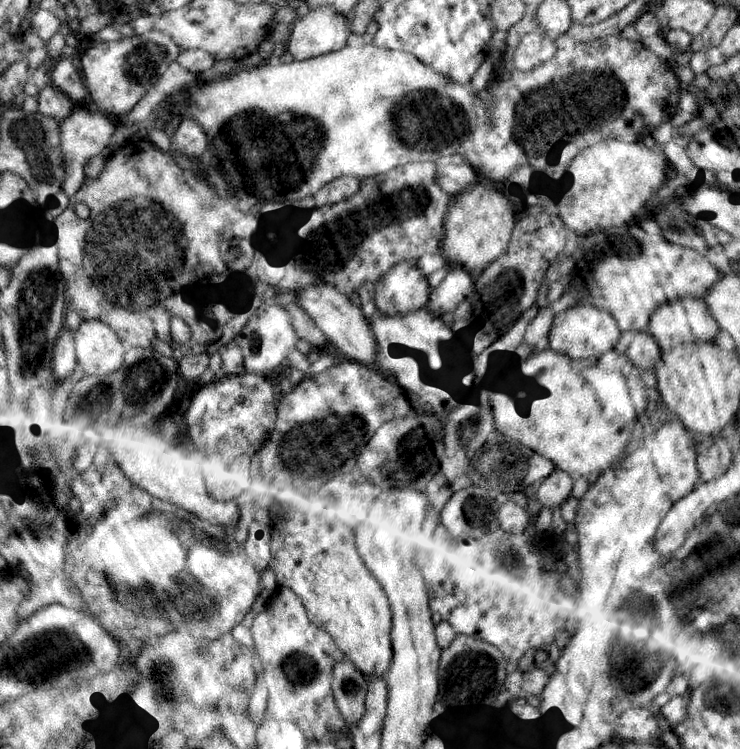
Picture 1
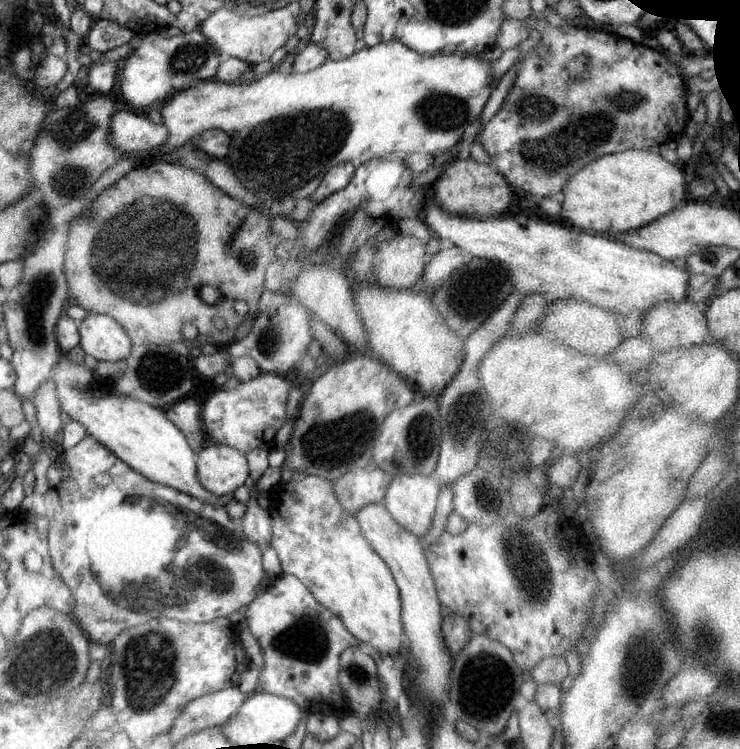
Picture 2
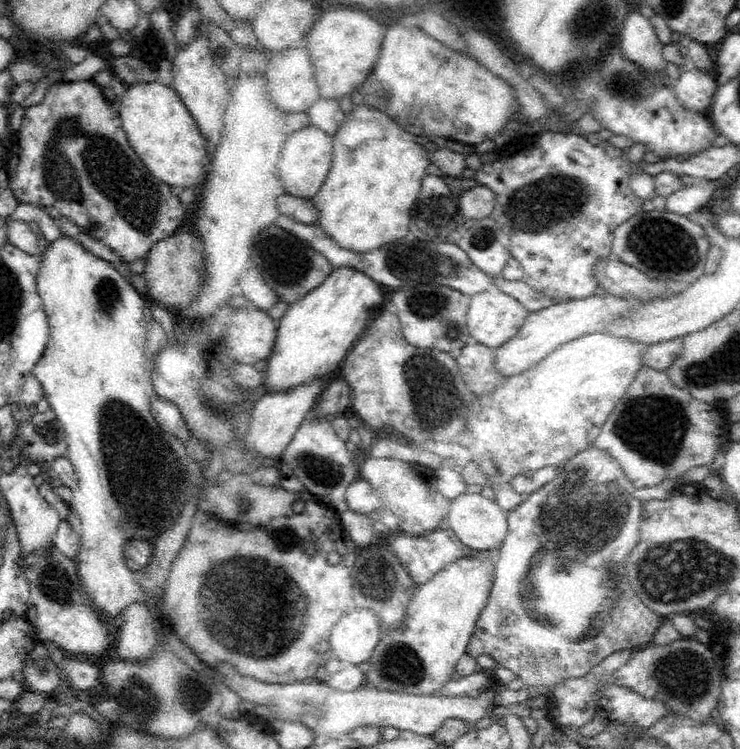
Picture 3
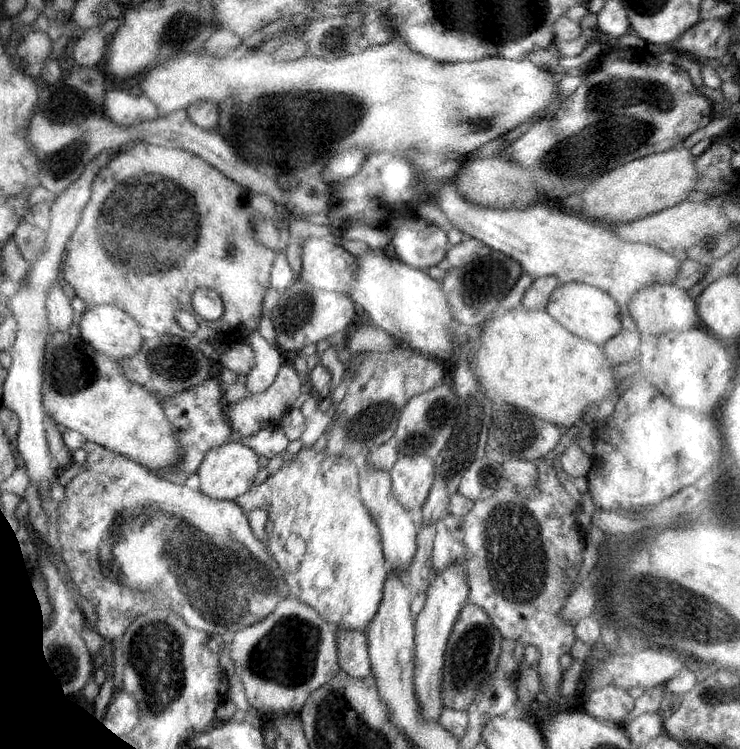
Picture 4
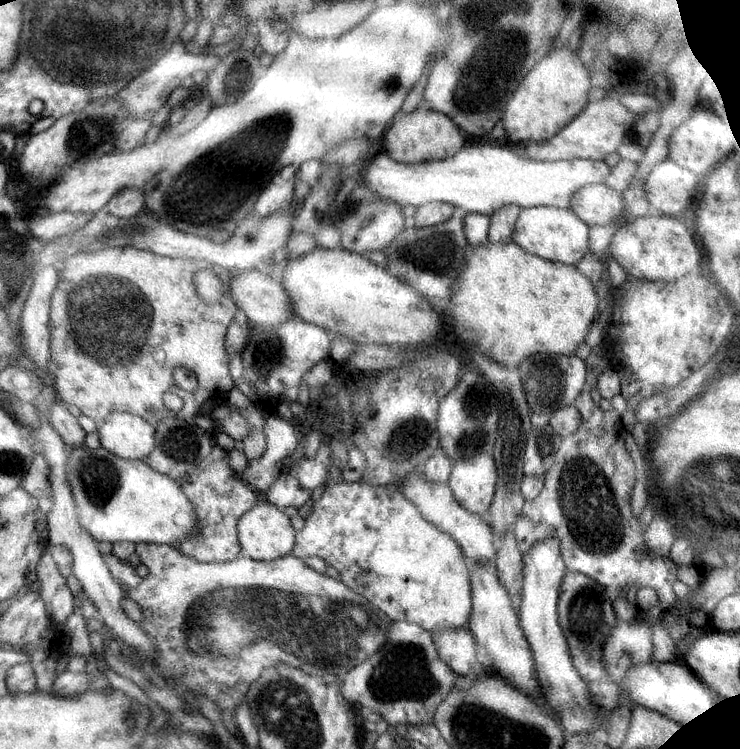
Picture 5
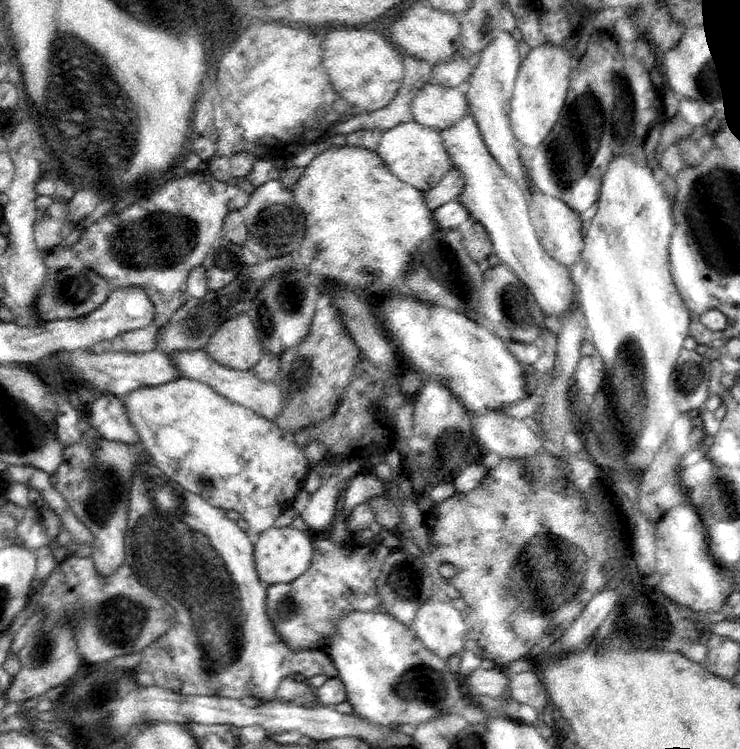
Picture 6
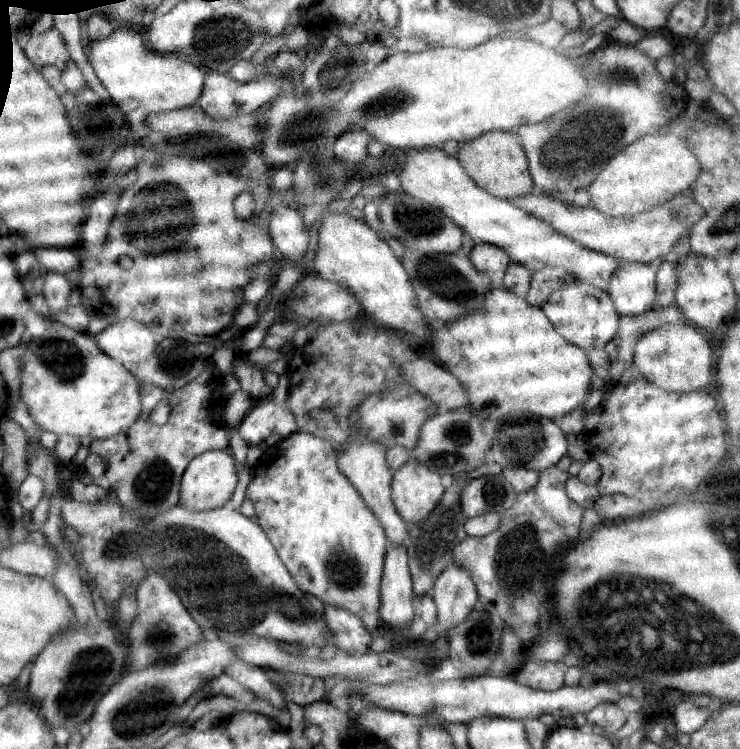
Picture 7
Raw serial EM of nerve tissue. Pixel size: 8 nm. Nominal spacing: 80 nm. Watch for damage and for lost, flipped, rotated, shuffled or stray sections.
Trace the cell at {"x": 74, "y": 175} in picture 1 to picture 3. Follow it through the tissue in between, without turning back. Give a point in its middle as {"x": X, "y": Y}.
{"x": 137, "y": 638}

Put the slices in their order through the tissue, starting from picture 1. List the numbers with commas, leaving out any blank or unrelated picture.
1, 2, 3, 4, 5, 6, 7

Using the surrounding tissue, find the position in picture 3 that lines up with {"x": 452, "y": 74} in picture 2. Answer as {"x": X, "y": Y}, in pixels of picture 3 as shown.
{"x": 71, "y": 302}

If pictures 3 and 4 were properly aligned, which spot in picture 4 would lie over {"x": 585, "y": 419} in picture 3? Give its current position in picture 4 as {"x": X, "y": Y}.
{"x": 307, "y": 581}

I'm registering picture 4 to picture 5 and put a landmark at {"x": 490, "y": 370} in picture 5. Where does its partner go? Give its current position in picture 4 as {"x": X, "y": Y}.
{"x": 466, "y": 394}

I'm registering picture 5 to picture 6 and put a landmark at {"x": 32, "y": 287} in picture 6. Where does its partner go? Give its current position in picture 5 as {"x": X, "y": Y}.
{"x": 608, "y": 641}

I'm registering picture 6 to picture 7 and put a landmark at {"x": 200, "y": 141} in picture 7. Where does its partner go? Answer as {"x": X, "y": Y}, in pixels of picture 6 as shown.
{"x": 621, "y": 521}

